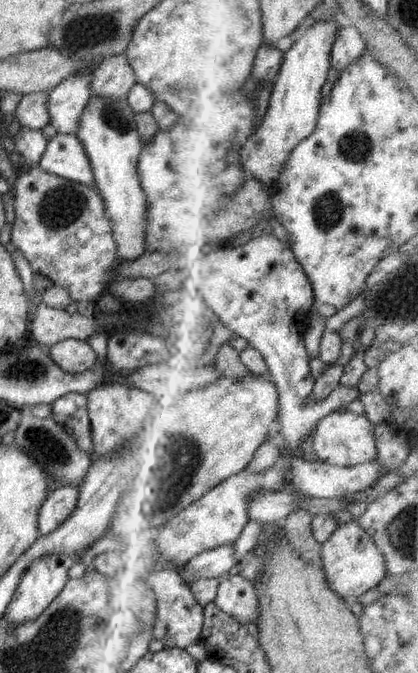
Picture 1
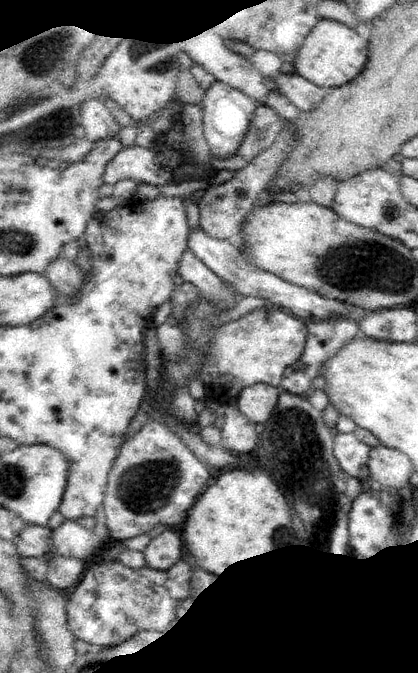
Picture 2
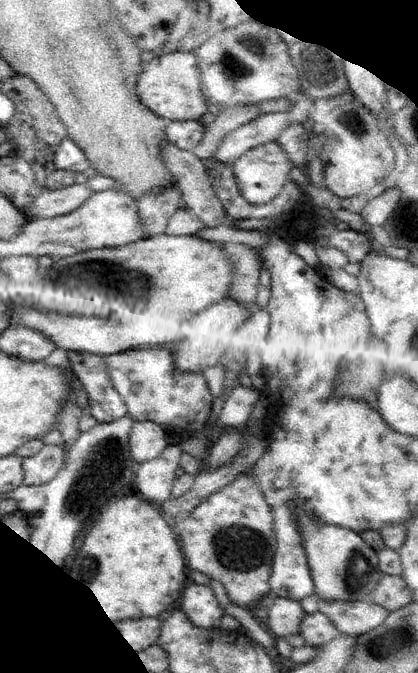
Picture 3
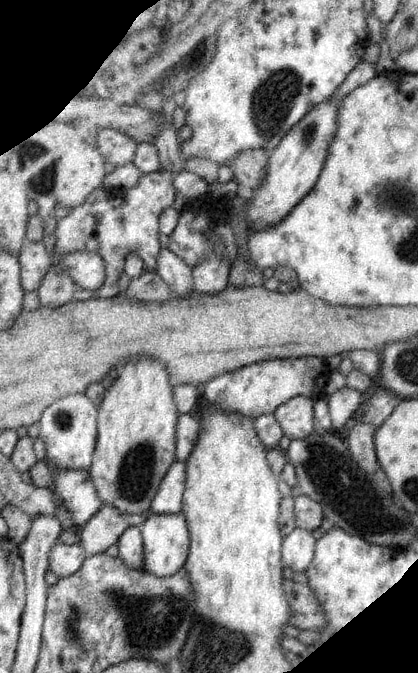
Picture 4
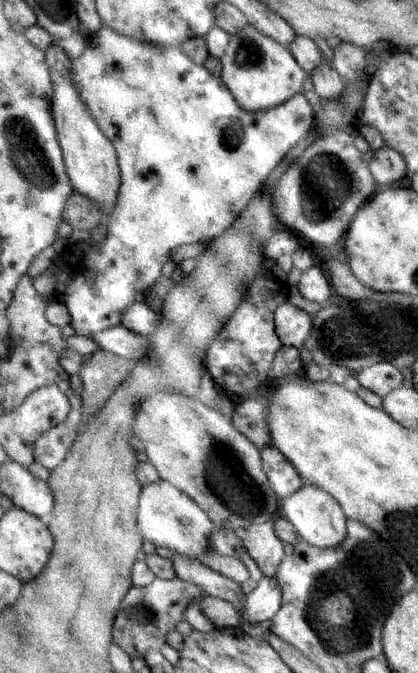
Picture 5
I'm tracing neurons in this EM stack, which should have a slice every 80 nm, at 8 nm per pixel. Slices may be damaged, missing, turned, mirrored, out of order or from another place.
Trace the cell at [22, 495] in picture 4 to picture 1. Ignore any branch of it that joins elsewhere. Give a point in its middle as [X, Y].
[235, 645]

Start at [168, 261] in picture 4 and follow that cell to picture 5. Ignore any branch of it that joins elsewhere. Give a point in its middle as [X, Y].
[132, 345]

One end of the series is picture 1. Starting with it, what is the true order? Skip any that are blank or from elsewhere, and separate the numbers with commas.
1, 3, 2, 5, 4

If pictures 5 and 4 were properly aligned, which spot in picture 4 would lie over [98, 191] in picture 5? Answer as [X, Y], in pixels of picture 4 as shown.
[285, 178]

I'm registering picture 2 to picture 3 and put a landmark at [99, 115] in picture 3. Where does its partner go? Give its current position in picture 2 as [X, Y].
[397, 97]

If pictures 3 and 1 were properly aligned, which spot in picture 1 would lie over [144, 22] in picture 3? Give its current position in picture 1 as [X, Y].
[382, 628]

